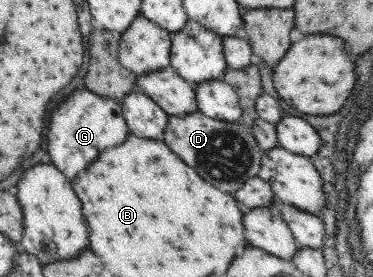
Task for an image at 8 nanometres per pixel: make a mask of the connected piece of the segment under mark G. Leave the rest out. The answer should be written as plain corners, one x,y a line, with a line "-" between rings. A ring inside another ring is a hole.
72,92
64,104
56,104
48,124
48,154
52,164
68,178
74,178
84,166
98,158
110,146
124,142
128,126
122,116
118,99
92,94
92,92

